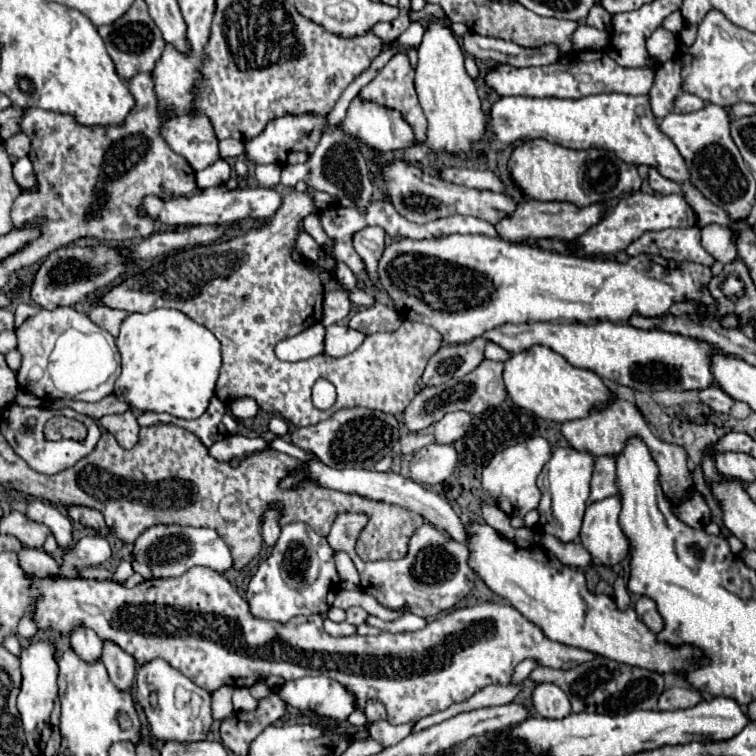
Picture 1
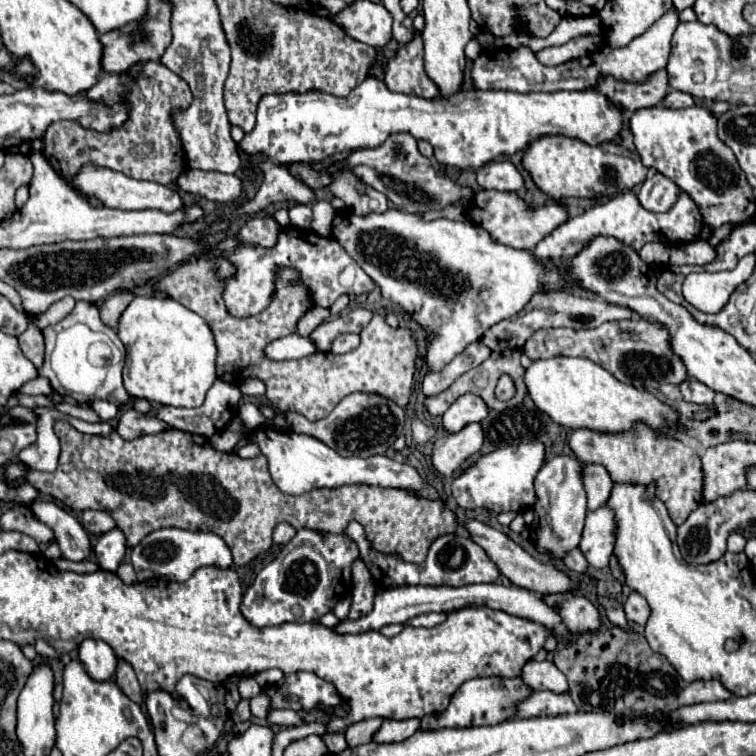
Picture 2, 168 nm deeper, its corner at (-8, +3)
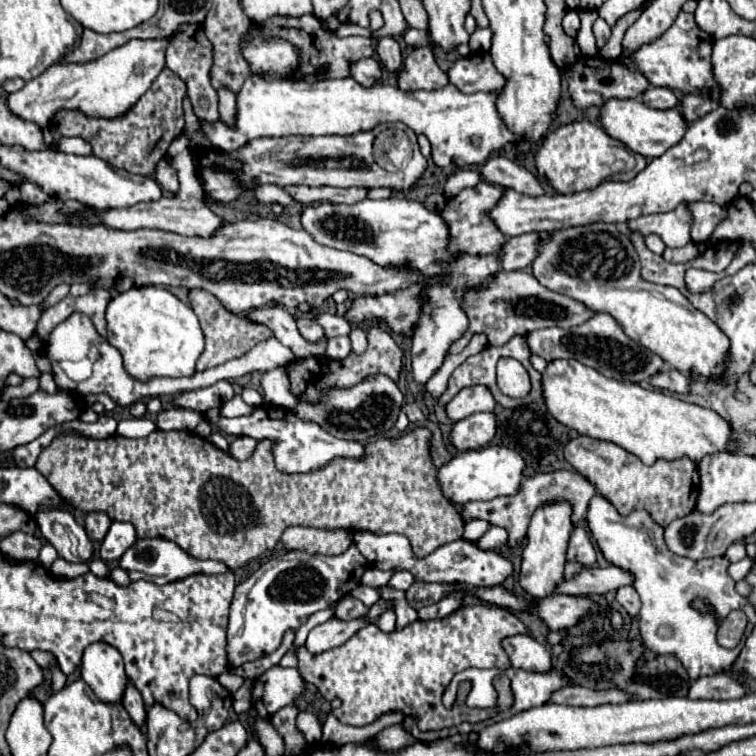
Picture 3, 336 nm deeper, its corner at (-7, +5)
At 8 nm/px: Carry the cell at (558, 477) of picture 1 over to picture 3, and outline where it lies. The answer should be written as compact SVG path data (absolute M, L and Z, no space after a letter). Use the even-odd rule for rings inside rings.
M549 501L541 505L531 517L527 529L527 545L523 549L523 563L521 563L521 587L531 597L545 597L553 593L553 587L563 579L565 555L573 531L571 513L573 513L571 503Z

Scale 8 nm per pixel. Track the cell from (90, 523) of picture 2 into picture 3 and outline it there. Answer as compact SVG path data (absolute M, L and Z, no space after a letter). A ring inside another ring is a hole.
M93 511L93 513L87 513L85 517L85 531L93 541L101 541L109 531L109 525L111 525L111 519L107 513Z

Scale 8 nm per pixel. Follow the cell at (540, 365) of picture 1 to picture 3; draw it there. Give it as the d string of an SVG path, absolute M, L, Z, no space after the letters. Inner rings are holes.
M577 359L549 361L547 369L541 373L541 387L547 411L559 423L581 435L617 443L637 455L645 465L657 459L671 461L683 455L699 463L709 453L727 451L733 441L729 423L715 411L685 403L657 389L643 389L637 383L609 379Z

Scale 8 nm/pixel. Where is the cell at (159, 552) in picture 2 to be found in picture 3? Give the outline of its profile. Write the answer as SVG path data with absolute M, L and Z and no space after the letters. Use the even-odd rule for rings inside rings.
M153 537L153 539L137 539L135 545L131 545L125 555L119 561L121 569L127 571L141 571L153 577L167 577L169 581L179 581L185 579L189 575L195 573L207 573L207 575L217 575L223 571L229 571L229 567L221 561L213 561L213 559L195 559L193 555L187 555L187 551L183 551L175 541L163 539L163 537Z

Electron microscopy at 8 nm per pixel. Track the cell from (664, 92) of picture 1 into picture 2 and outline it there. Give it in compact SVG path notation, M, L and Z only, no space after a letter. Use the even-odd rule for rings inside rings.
M658 69L642 83L630 83L614 79L612 75L600 75L592 91L608 97L616 107L632 113L642 107L658 105L668 93L668 75L664 69Z

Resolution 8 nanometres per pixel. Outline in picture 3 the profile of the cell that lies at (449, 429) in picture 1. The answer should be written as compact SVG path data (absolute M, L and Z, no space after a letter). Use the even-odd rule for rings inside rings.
M473 385L461 389L449 403L447 403L447 417L451 421L461 421L479 411L493 411L495 399L491 391L483 385Z

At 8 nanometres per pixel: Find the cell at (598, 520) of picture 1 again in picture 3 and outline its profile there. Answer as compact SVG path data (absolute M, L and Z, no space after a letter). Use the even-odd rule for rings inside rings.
M577 527L569 539L569 551L567 561L579 561L585 567L591 567L597 561L597 551L591 541L591 535L587 529Z

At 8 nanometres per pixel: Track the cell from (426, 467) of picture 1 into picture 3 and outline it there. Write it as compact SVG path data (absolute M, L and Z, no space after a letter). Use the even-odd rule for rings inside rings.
M473 413L457 421L451 429L449 441L457 451L471 451L485 447L495 435L495 415L493 413Z

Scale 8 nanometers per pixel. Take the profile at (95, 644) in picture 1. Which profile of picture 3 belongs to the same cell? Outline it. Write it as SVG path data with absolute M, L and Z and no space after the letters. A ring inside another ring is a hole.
M91 643L83 651L81 677L103 703L117 703L125 689L125 669L121 653L107 643Z

